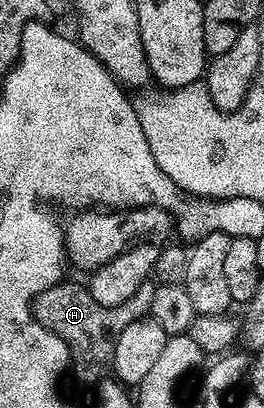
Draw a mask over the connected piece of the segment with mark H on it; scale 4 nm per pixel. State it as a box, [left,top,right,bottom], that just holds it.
[30,281,157,381]

